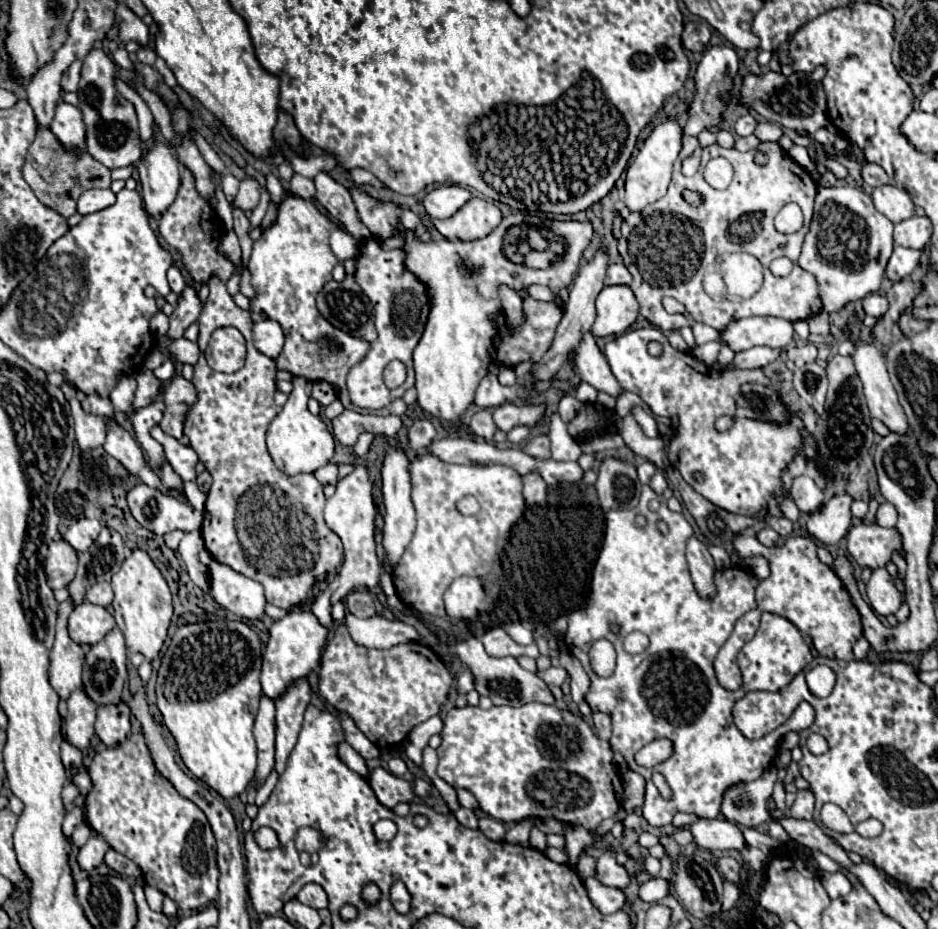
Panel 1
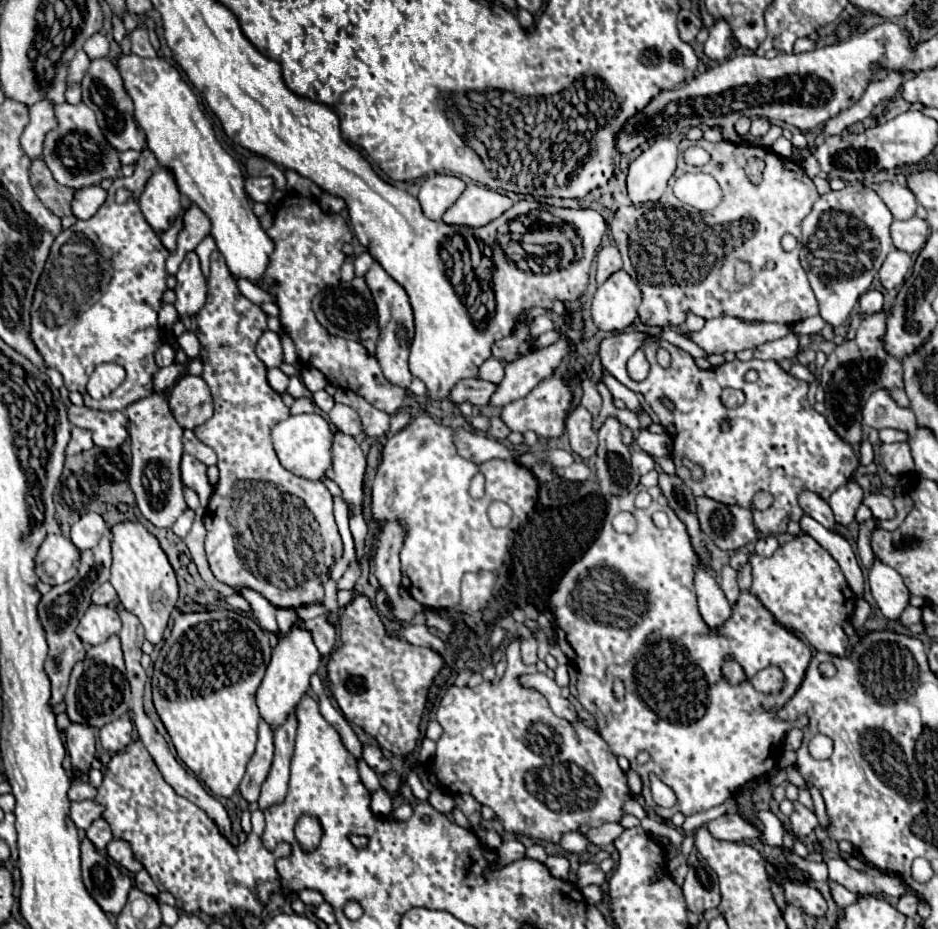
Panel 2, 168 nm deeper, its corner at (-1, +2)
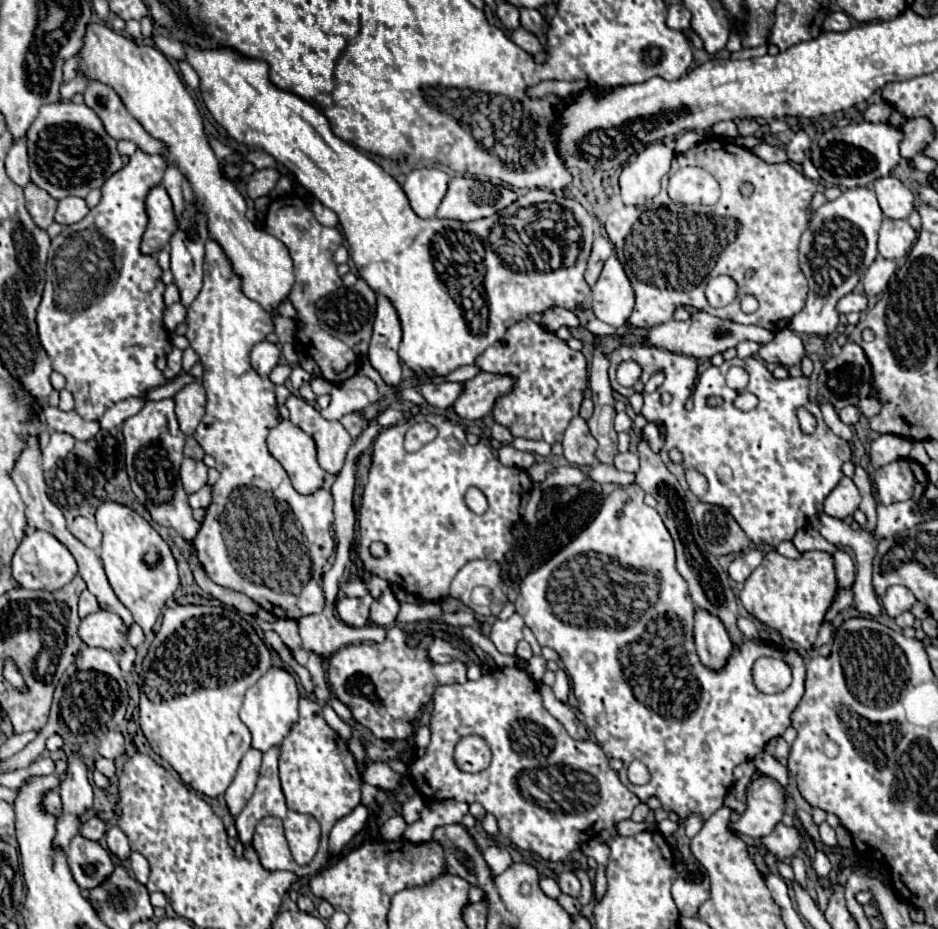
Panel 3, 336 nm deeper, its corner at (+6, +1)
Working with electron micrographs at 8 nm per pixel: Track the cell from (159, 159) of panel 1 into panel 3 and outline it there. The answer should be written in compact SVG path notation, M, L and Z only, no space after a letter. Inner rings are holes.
M156 186L150 190L146 206L148 206L148 228L142 236L140 250L142 254L156 254L168 244L170 236L174 234L176 216L164 186Z

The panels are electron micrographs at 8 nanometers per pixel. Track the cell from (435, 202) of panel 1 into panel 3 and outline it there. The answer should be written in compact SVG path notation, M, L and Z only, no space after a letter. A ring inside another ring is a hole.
M420 168L408 174L402 190L420 218L432 218L448 190L448 182L450 178L446 172L438 168Z

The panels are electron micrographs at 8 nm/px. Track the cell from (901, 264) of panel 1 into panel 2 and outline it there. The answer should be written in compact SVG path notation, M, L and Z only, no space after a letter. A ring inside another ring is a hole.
M893 249L883 267L879 269L879 279L883 283L885 289L893 289L897 285L901 285L905 281L905 275L909 273L909 269L913 267L913 261L911 261L911 255L905 253L905 251L899 251L899 249Z

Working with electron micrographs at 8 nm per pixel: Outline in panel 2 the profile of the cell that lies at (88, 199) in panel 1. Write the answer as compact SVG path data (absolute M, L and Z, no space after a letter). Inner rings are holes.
M91 185L85 189L79 189L73 199L73 215L77 219L89 219L97 213L97 209L105 203L107 191L101 185Z

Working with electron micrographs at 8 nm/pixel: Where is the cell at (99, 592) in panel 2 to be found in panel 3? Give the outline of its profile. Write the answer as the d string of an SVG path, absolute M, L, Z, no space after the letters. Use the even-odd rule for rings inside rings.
M84 590L82 596L80 596L80 604L78 604L78 614L80 614L80 618L84 618L84 616L88 616L88 614L92 614L92 612L98 612L98 610L100 610L100 606L98 606L96 596L90 594L88 590Z

